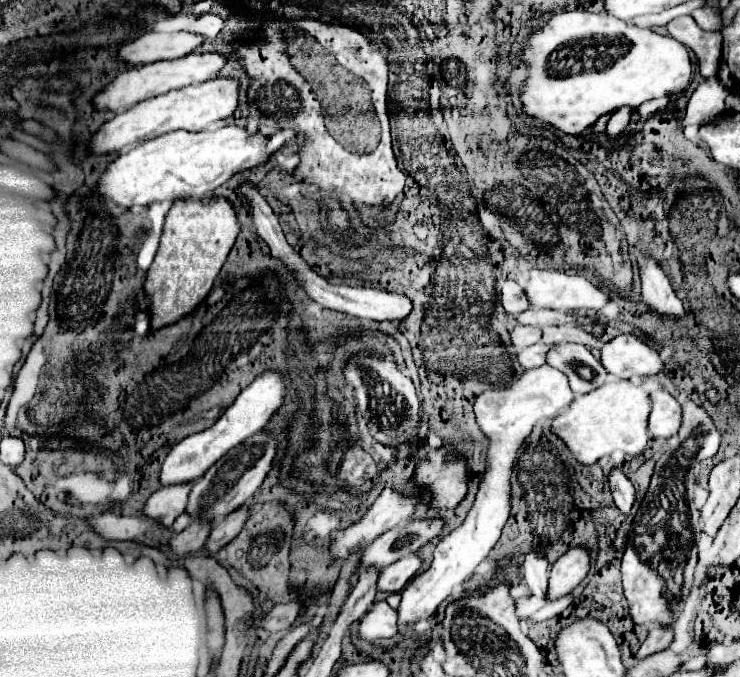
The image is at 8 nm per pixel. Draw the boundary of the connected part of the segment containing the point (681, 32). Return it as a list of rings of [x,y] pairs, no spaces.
[[[677,17],[669,25],[669,35],[673,35],[677,41],[687,45],[695,51],[699,59],[699,69],[703,77],[711,77],[717,73],[717,65],[721,61],[721,49],[723,49],[723,37],[721,33],[707,33],[701,31],[693,17]]]

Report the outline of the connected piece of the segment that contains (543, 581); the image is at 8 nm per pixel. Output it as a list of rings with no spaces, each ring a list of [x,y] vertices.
[[[535,551],[525,555],[525,581],[529,585],[529,591],[533,597],[545,601],[545,593],[547,593],[547,579],[549,579],[549,565],[547,559],[543,555],[537,555]]]

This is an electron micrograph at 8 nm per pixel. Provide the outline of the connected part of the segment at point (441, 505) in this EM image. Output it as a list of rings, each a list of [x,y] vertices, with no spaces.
[[[451,447],[439,449],[435,459],[427,459],[417,465],[415,479],[421,485],[431,485],[433,501],[431,505],[437,509],[453,509],[457,507],[467,493],[467,465],[461,455],[455,455]]]

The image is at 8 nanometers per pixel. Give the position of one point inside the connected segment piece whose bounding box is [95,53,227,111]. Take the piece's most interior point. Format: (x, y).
(130, 87)

